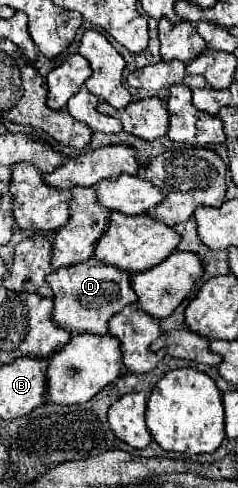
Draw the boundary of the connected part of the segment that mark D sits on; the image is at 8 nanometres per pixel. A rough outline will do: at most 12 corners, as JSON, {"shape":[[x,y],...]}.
{"shape":[[89,258],[53,270],[51,320],[107,334],[137,296],[131,274]]}

